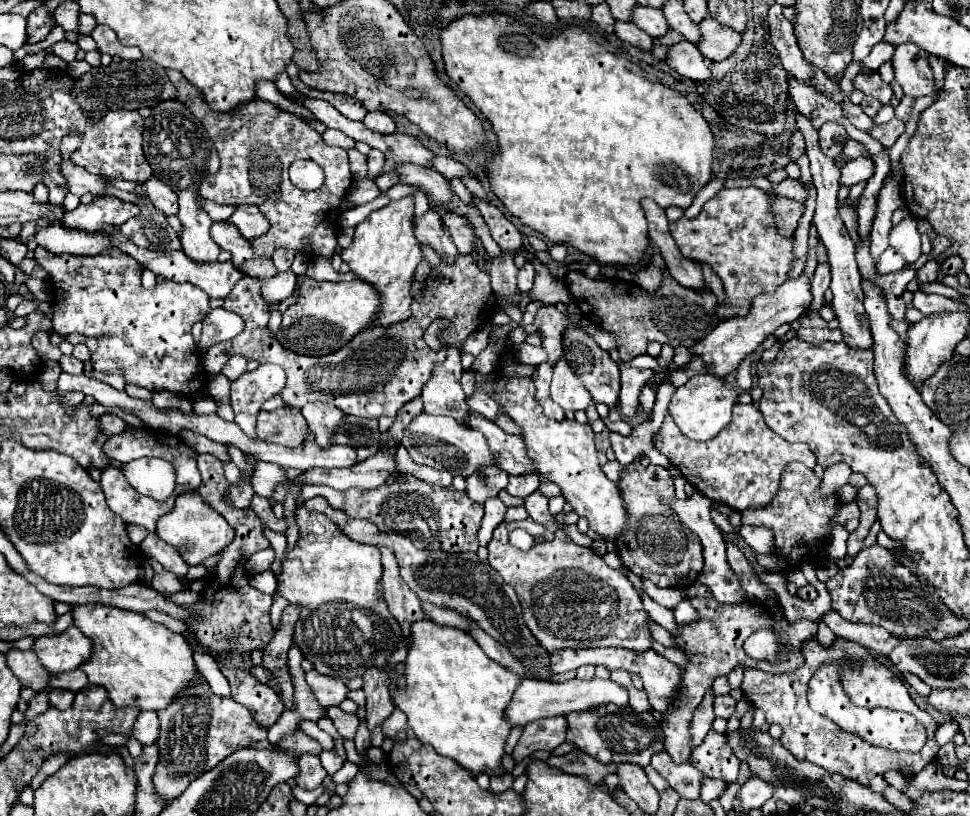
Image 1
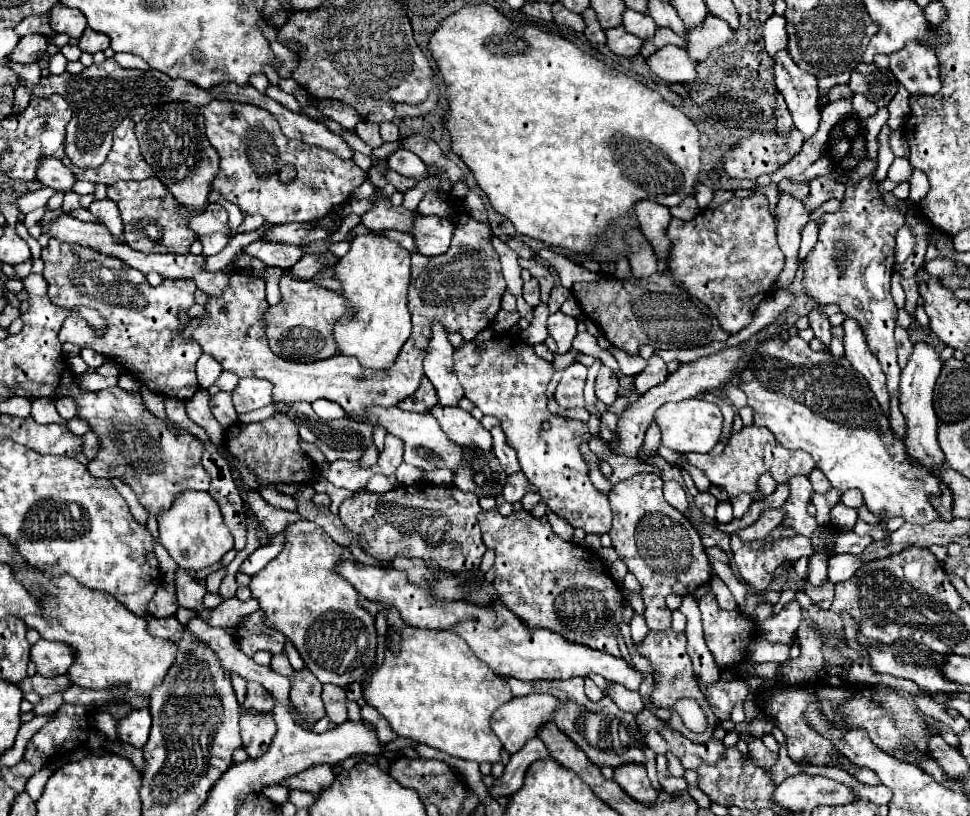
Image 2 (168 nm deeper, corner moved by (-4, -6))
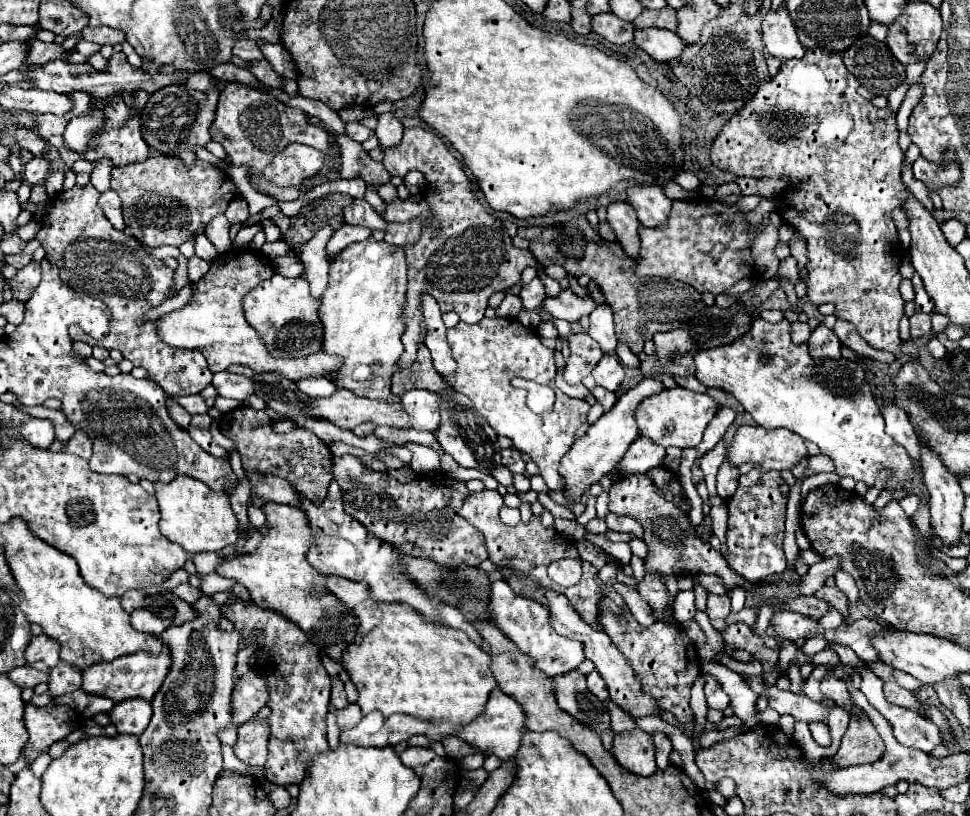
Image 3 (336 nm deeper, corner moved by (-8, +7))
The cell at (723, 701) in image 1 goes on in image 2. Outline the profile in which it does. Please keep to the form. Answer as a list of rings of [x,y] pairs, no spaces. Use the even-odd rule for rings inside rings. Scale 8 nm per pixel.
[[[720,680],[714,686],[704,686],[702,694],[708,696],[708,702],[718,720],[728,720],[736,702],[744,702],[746,698],[754,697],[748,692],[748,688],[742,680],[732,680],[732,682]]]

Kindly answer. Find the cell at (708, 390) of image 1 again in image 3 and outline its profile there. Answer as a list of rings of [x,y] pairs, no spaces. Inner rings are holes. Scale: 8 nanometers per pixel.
[[[674,387],[674,389],[664,389],[662,393],[642,401],[642,405],[636,409],[636,421],[640,427],[640,435],[650,437],[652,441],[664,447],[674,445],[684,449],[684,447],[696,447],[702,441],[704,429],[712,421],[718,409],[720,403],[708,393],[690,391],[686,387]]]

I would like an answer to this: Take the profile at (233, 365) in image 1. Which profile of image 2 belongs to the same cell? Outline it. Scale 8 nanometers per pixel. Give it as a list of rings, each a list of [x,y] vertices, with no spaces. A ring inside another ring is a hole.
[[[226,392],[226,394],[216,394],[216,396],[210,396],[210,408],[212,408],[212,414],[216,416],[216,420],[228,428],[232,424],[238,422],[238,414],[234,410],[234,404],[232,404],[232,394]]]

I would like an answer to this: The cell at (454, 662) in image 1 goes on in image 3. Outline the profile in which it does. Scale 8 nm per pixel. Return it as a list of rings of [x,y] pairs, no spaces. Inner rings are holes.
[[[328,575],[326,587],[354,609],[360,621],[360,635],[346,649],[342,663],[358,687],[362,713],[378,709],[384,717],[406,713],[422,721],[450,721],[458,727],[470,725],[484,709],[490,691],[498,687],[490,671],[490,655],[484,653],[466,633],[430,623],[402,603],[380,603],[370,595],[370,585]]]

